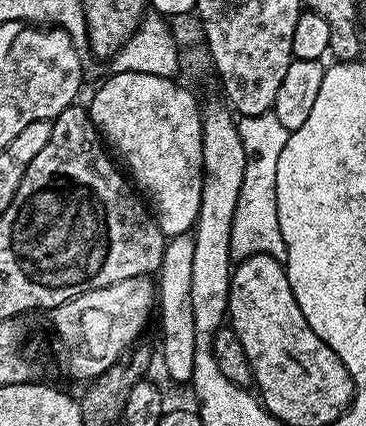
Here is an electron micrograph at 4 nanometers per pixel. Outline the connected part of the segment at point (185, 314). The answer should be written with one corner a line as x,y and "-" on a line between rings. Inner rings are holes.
190,233
179,234
163,247
163,259
157,271
157,318
161,324
161,356
168,374
177,382
188,383
193,372
196,351
196,321
193,320
193,244

